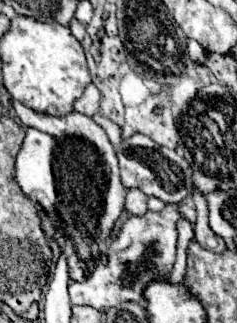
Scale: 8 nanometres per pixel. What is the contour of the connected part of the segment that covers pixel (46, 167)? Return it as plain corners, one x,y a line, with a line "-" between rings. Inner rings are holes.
28,128
24,146
16,156
16,180
26,196
54,214
56,186
52,176
52,152
54,138
36,128

